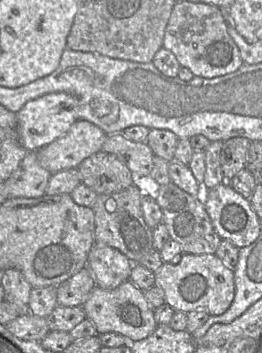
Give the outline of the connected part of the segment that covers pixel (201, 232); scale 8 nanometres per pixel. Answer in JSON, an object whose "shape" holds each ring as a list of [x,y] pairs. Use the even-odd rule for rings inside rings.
{"shape":[[[172,181],[165,185],[151,187],[153,187],[156,201],[163,213],[162,223],[166,225],[171,239],[180,244],[183,253],[215,254],[222,239],[213,228],[205,204],[176,186]]]}

